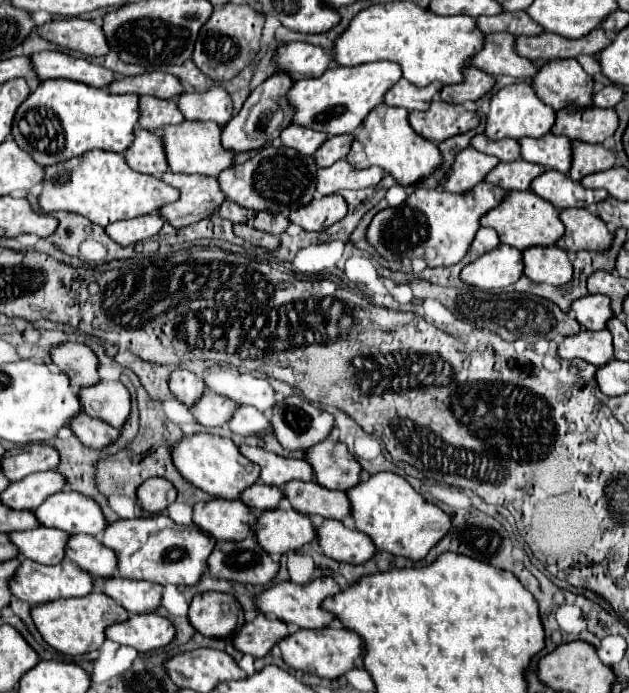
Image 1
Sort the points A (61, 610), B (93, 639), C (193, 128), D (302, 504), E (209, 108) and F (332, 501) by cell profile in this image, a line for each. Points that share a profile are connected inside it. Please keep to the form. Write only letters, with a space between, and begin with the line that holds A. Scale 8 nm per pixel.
A B
C
D F
E

